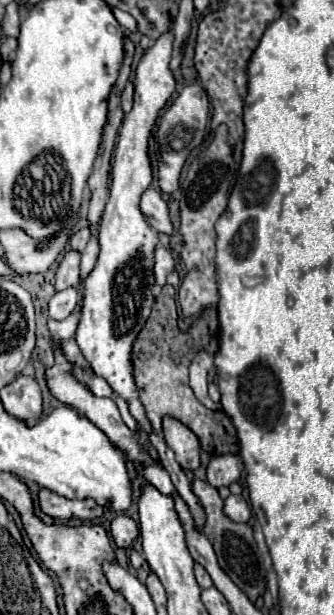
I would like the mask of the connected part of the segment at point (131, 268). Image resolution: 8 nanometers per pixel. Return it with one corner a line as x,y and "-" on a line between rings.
172,33
154,41
154,45
144,53
136,69
136,91
134,91
134,107
124,115
120,139
114,149
112,163
112,185
110,197
106,201
100,225
98,225
98,261
96,267
84,279
84,299
76,329
76,343
90,365
90,371
98,377
104,377
113,392
128,403
130,415
136,419
138,427
148,435
152,447
156,449
162,465
166,467
178,495
190,509
194,525
202,531
206,523
206,513
200,499
194,495
188,477
182,467
174,459
174,451
166,445
166,441
154,433
144,407
138,397
138,389
132,375
132,347
136,335
142,331
148,321
154,305
154,249
158,247
158,233
148,225
142,209
140,197
152,185
152,165
148,157
148,137
158,119
160,109
166,105
170,95
174,93
174,77
168,69
170,53
172,53

